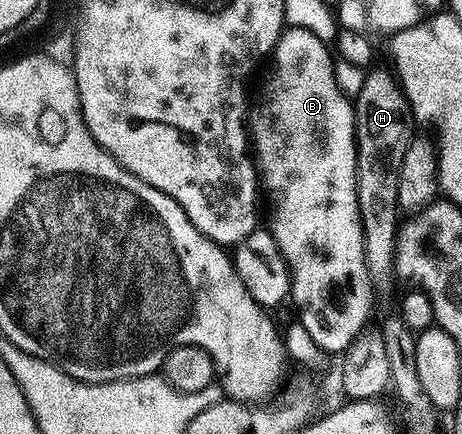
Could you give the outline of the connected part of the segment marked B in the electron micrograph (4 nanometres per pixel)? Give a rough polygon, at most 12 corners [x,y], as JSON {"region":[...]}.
{"region":[[288,28],[250,122],[290,298],[343,355],[372,314],[356,112]]}

